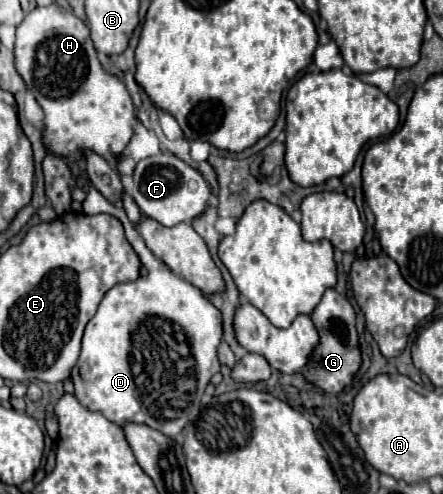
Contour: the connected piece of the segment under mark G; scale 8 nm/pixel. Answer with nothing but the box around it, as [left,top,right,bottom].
[303,288,359,394]

